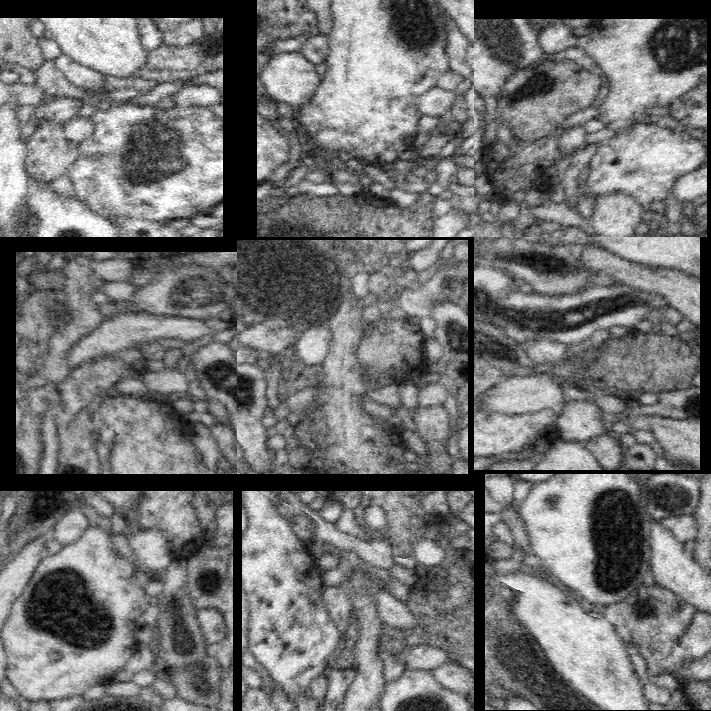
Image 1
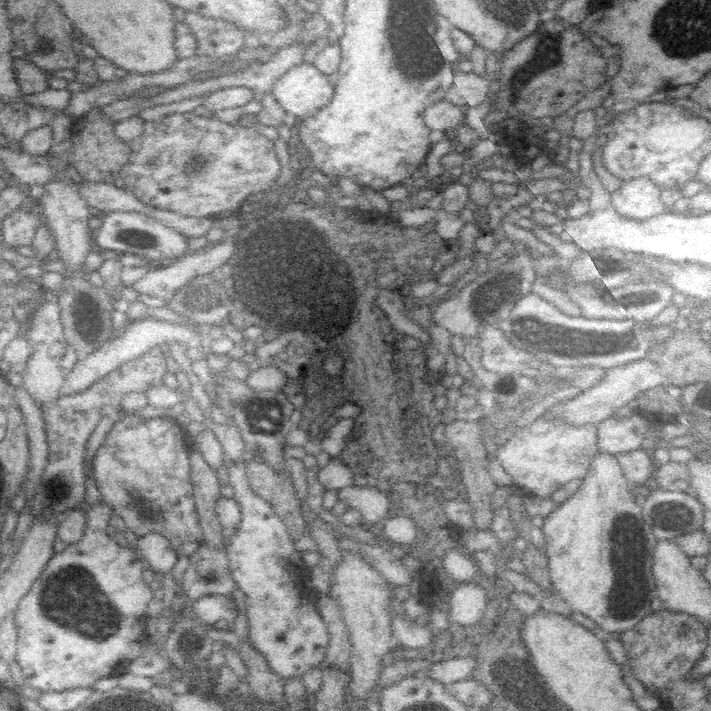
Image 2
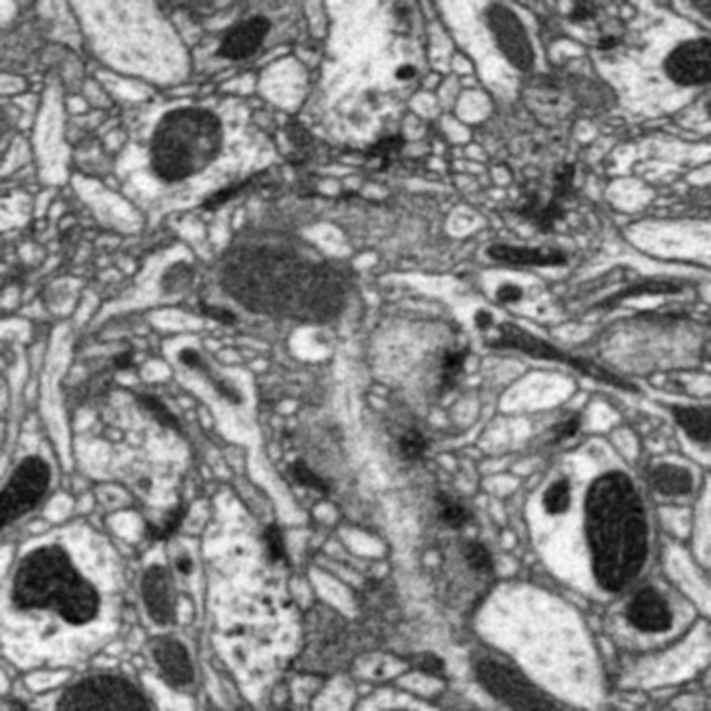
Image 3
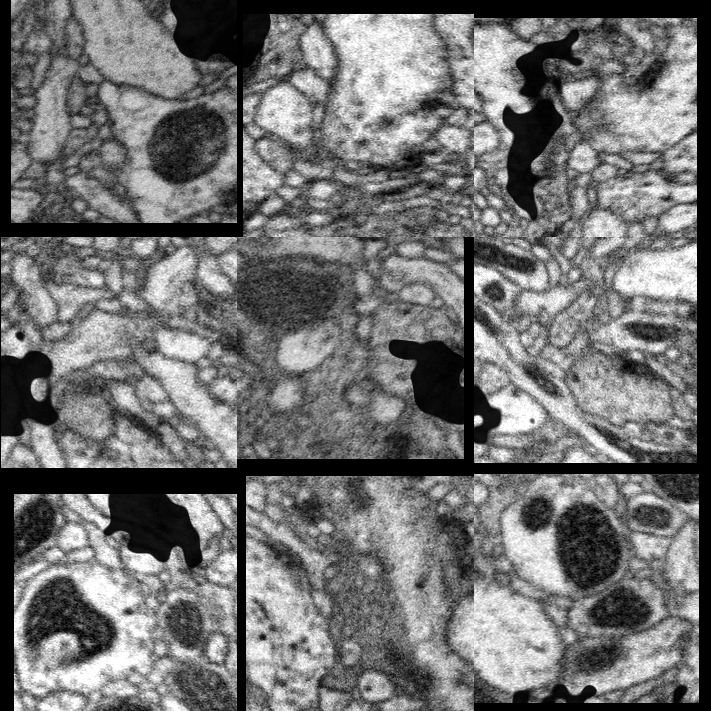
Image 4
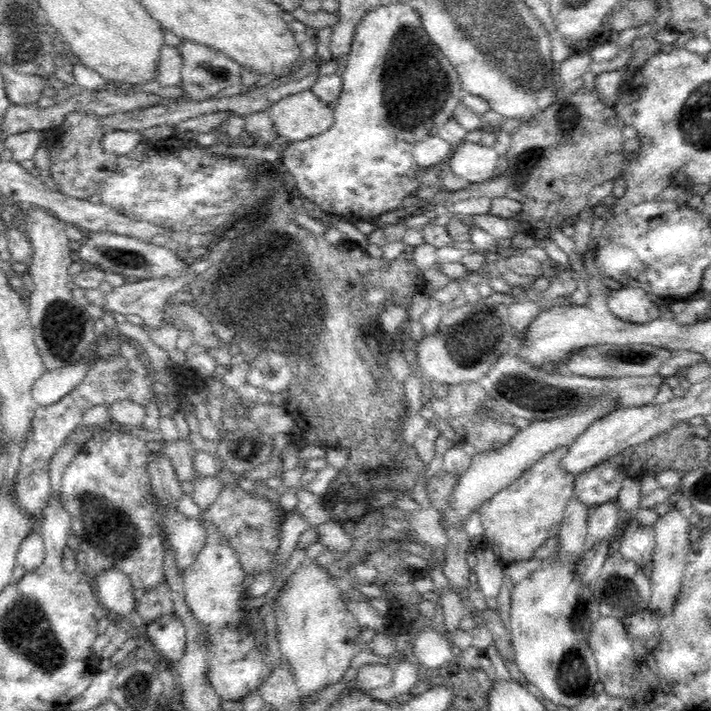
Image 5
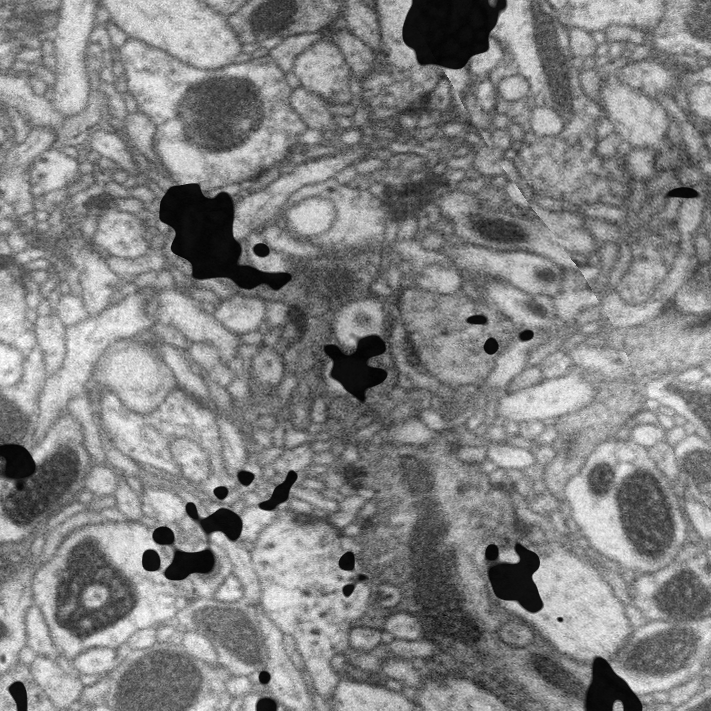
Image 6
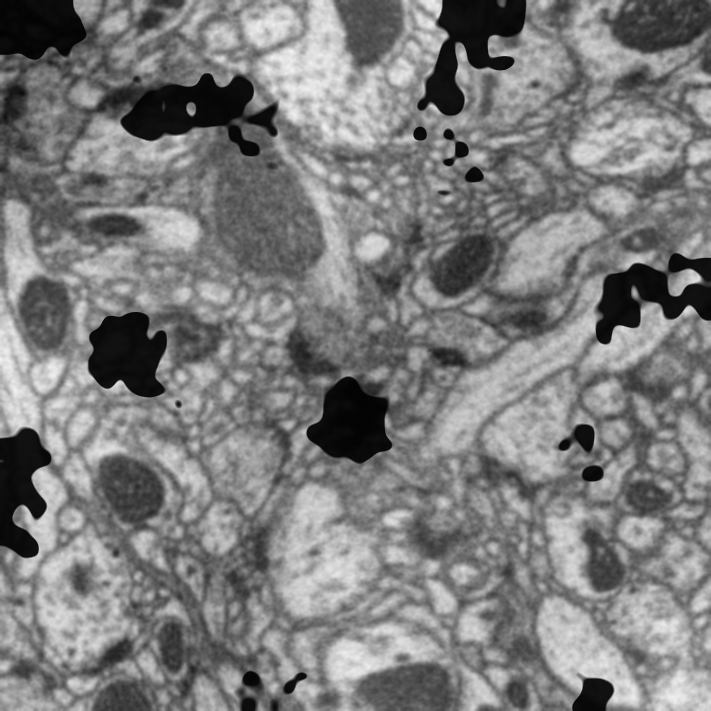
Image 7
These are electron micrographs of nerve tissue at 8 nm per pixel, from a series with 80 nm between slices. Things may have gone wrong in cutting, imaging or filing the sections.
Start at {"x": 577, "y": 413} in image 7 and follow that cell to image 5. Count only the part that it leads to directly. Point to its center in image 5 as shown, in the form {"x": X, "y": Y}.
{"x": 551, "y": 623}

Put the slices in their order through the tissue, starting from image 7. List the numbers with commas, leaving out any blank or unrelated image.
7, 5, 2, 1, 3, 4, 6

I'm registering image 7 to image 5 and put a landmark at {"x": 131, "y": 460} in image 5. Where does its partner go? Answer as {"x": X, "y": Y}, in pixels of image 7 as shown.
{"x": 134, "y": 423}

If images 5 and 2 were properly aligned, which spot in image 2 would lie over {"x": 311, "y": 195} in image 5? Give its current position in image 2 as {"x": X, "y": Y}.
{"x": 329, "y": 173}

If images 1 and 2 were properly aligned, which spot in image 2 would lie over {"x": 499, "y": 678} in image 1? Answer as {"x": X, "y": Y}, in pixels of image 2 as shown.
{"x": 495, "y": 706}

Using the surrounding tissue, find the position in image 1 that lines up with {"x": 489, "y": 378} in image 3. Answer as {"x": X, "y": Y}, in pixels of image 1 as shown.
{"x": 459, "y": 385}

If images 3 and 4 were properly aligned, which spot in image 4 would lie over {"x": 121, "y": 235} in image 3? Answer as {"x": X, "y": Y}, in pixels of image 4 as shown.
{"x": 118, "y": 245}

